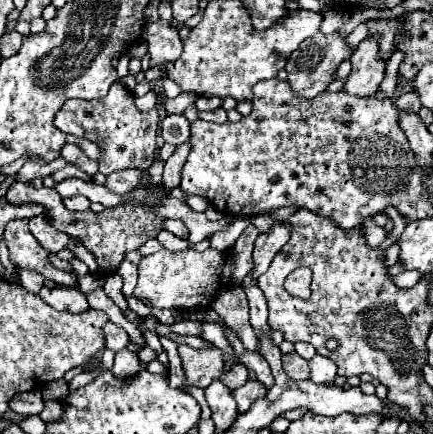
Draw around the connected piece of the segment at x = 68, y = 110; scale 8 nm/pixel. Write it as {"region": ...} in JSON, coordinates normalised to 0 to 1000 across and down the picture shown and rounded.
{"region":[[[277,187],[259,191],[254,210],[245,224],[236,228],[162,228],[143,242],[143,251],[129,260],[125,288],[134,288],[134,297],[166,306],[166,311],[185,311],[199,316],[203,325],[226,325],[236,339],[236,366],[226,371],[231,380],[231,399],[254,403],[273,389],[296,389],[296,385],[323,385],[323,389],[342,389],[356,366],[360,366],[360,348],[365,348],[365,256],[319,256],[309,242],[309,214],[300,205],[291,205]]]}

